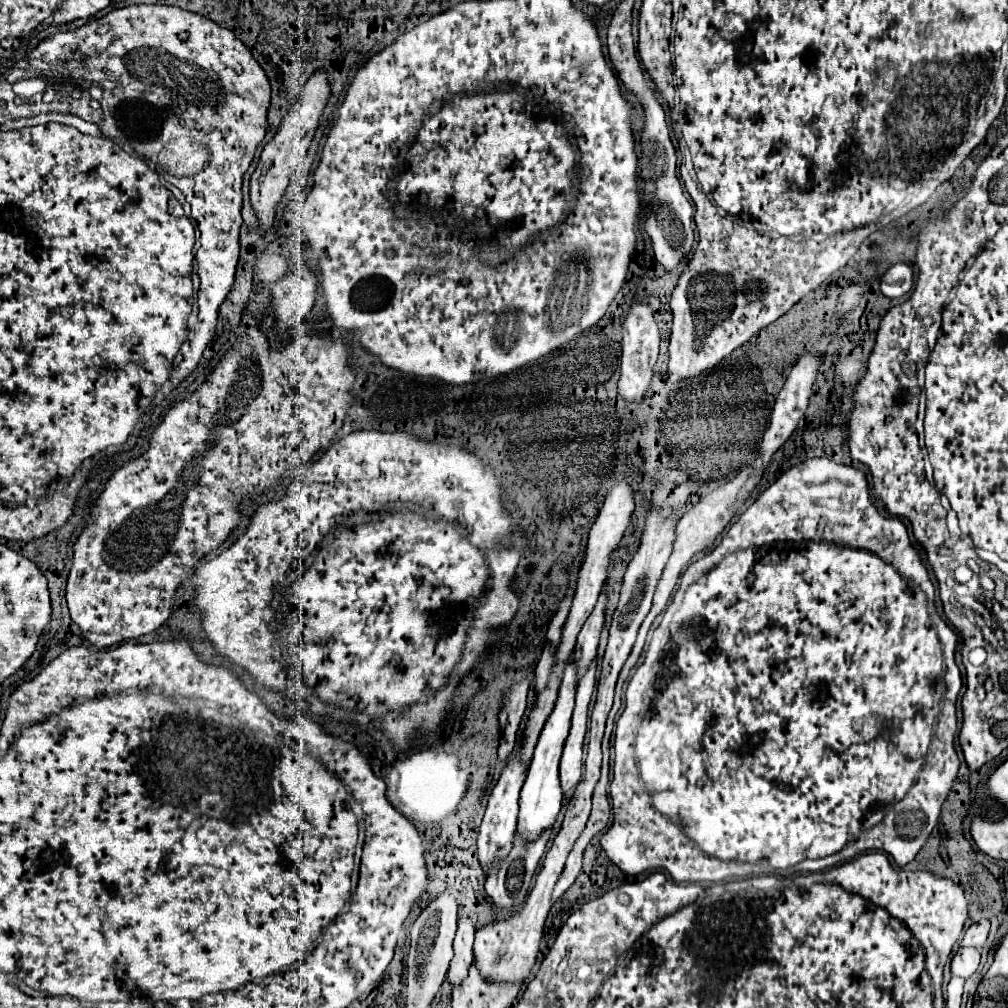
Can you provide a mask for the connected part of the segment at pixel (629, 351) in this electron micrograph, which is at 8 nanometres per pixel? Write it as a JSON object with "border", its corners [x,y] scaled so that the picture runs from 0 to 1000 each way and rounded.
{"border":[[[633,296],[627,300],[619,319],[617,319],[617,355],[615,355],[615,377],[613,377],[613,391],[623,399],[635,399],[645,385],[647,367],[653,357],[655,347],[655,327],[649,317],[649,310],[641,300]]]}

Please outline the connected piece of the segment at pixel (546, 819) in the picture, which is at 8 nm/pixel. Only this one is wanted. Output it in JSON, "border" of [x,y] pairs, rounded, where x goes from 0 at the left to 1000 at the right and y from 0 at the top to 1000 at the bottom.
{"border":[[[565,653],[562,659],[562,665],[560,665],[558,679],[556,679],[556,692],[552,694],[552,704],[548,704],[544,718],[536,726],[536,734],[532,738],[530,752],[528,752],[526,762],[524,762],[524,770],[522,770],[522,776],[518,780],[518,786],[516,786],[516,806],[514,806],[512,827],[522,835],[532,835],[540,825],[544,825],[550,819],[552,810],[556,806],[558,786],[556,786],[556,774],[554,774],[554,756],[558,750],[560,734],[563,730],[565,712],[567,712],[567,704],[569,704],[569,688],[571,688],[569,677],[571,677],[571,659]]]}

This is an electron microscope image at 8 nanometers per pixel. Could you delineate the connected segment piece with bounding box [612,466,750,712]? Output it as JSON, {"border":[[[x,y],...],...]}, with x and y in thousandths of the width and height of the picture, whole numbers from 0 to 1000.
{"border":[[[740,462],[728,476],[724,476],[722,480],[718,480],[718,484],[710,484],[708,488],[704,488],[698,496],[694,496],[688,504],[685,504],[685,506],[673,516],[673,520],[671,520],[671,536],[669,536],[669,542],[667,542],[667,550],[665,550],[665,554],[663,554],[663,558],[661,558],[661,562],[659,562],[659,567],[657,567],[657,571],[655,571],[655,575],[653,575],[653,581],[651,581],[651,587],[649,587],[647,605],[645,605],[645,609],[641,611],[641,615],[639,615],[637,621],[635,621],[633,635],[631,635],[631,639],[629,639],[629,643],[627,643],[627,649],[623,651],[623,655],[621,655],[621,659],[619,659],[619,663],[617,663],[615,675],[613,675],[613,679],[611,679],[611,690],[609,690],[609,700],[607,700],[609,706],[613,706],[611,702],[615,702],[617,679],[619,679],[619,675],[625,671],[625,665],[631,661],[631,657],[633,657],[633,653],[635,653],[635,649],[637,649],[637,643],[639,643],[639,639],[641,639],[641,629],[643,629],[643,625],[645,625],[649,613],[661,603],[663,593],[665,593],[665,589],[667,589],[667,585],[669,585],[669,581],[671,581],[671,577],[673,577],[673,573],[675,573],[675,567],[687,558],[687,554],[690,554],[692,550],[698,550],[700,546],[704,546],[704,544],[708,542],[710,534],[712,534],[712,532],[720,526],[720,522],[726,518],[728,508],[724,508],[724,502],[730,500],[730,490],[732,490],[732,486],[736,484],[738,476],[742,474],[742,468],[744,468],[744,462]]]}

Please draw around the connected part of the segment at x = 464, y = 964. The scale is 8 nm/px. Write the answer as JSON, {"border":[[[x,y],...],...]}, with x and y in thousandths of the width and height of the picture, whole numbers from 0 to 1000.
{"border":[[[470,909],[454,915],[454,925],[450,933],[450,952],[444,962],[444,976],[452,980],[464,968],[468,958],[468,935],[470,935]]]}

